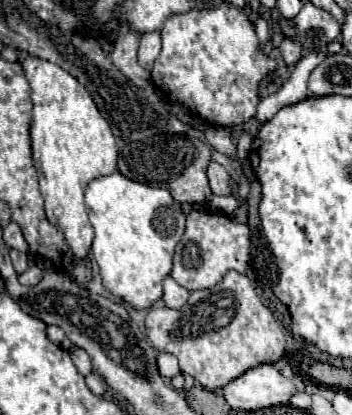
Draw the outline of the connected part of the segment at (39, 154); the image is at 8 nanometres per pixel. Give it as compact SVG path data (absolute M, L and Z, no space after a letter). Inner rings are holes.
M25 56L21 66L31 86L33 120L29 134L33 164L39 172L39 190L45 198L45 212L49 222L63 230L73 254L83 258L89 254L93 240L93 228L89 224L83 192L89 180L113 174L117 170L117 142L107 120L99 114L93 98L75 76L57 64L35 56Z

